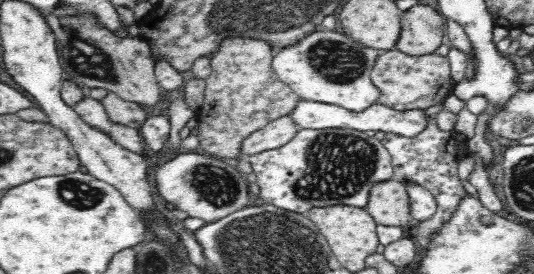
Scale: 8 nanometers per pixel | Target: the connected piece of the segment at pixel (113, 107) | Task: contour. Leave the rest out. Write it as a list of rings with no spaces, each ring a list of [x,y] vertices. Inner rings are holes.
[[[113,92],[100,100],[111,122],[138,129],[147,119],[147,112],[139,103],[123,100]]]

